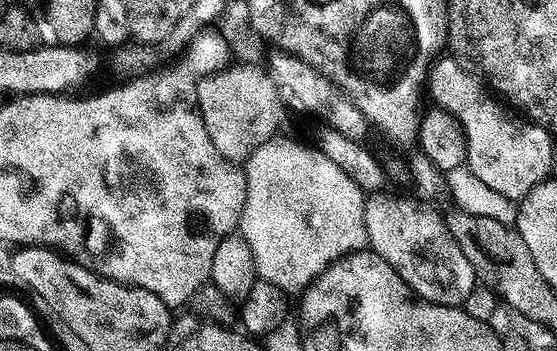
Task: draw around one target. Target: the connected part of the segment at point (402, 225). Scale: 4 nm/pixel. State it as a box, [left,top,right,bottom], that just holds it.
[365,191,477,306]

